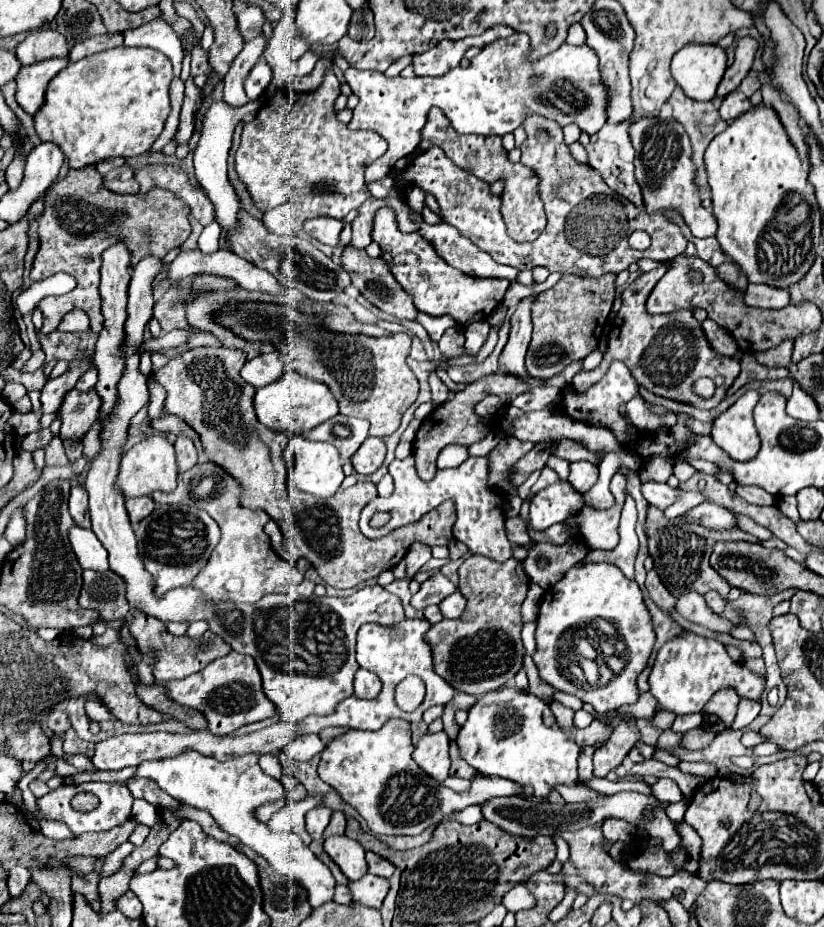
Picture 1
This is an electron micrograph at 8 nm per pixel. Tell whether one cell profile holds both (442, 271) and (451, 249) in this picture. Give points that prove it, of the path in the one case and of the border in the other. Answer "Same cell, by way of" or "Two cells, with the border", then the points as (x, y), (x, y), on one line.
Two cells, with the border (417, 231), (417, 233), (420, 233), (420, 236), (423, 236), (428, 242), (432, 243), (436, 252), (450, 266), (464, 271), (470, 276), (499, 278)

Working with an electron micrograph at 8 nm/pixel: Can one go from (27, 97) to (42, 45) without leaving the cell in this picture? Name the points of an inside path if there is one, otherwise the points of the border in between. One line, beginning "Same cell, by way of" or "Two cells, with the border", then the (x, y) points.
Two cells, with the border (21, 66), (31, 66), (33, 63), (41, 62), (55, 57), (68, 59)

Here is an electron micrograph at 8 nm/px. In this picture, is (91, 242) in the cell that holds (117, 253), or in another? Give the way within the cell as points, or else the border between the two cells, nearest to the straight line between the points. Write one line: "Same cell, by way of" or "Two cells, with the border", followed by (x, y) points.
Two cells, with the border (104, 250), (108, 246), (115, 244), (119, 239), (124, 239), (131, 252), (131, 265)

